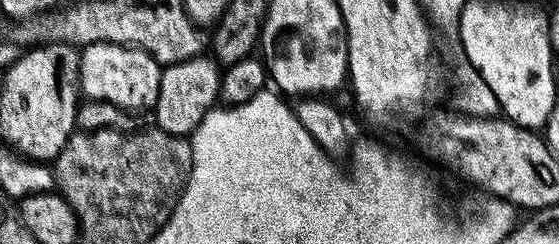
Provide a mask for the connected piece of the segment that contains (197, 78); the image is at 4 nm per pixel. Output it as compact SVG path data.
M197 56L161 69L158 100L154 107L155 129L164 134L188 136L195 132L201 120L210 114L212 104L216 104L220 96L222 72L211 57L204 57Z

